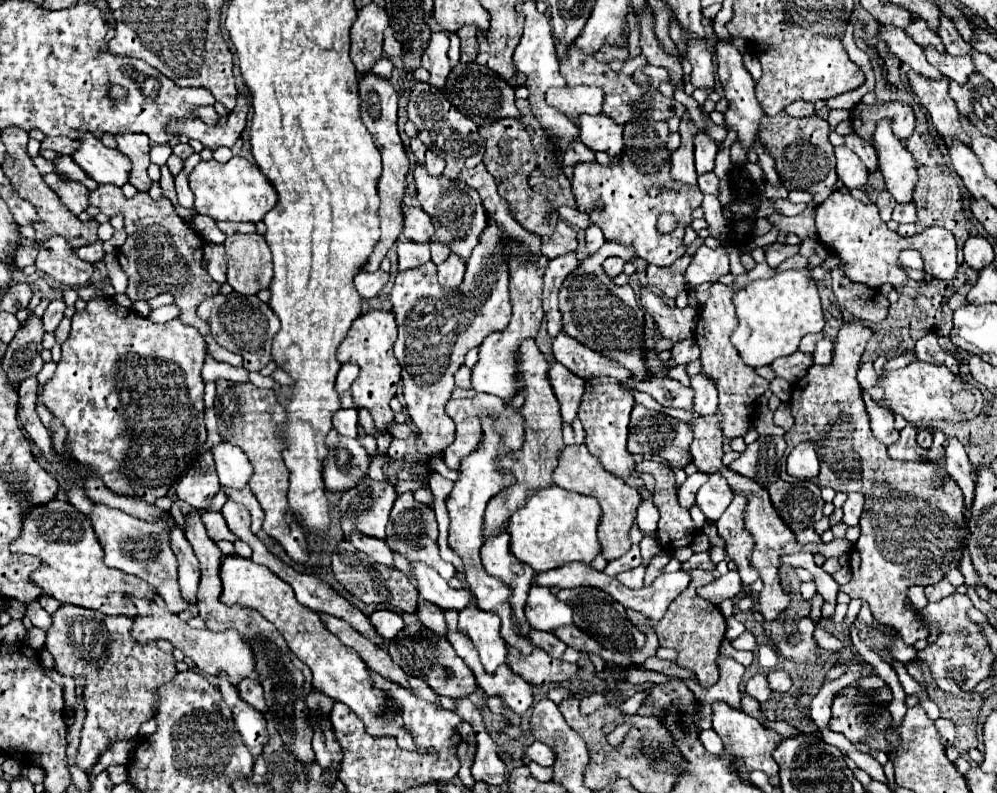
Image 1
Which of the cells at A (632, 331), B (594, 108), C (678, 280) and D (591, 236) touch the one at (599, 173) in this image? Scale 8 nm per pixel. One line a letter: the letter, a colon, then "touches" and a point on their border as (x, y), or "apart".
A: touches (616, 242)
B: apart
C: touches (666, 266)
D: touches (600, 230)

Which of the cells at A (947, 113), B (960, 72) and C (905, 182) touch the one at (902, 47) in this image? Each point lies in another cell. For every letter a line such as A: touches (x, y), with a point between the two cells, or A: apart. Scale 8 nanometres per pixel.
A: touches (926, 76)
B: touches (931, 65)
C: apart

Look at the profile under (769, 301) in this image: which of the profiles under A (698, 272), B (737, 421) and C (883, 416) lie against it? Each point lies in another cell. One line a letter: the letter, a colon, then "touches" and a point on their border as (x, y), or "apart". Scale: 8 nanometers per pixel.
A: apart
B: touches (737, 319)
C: apart

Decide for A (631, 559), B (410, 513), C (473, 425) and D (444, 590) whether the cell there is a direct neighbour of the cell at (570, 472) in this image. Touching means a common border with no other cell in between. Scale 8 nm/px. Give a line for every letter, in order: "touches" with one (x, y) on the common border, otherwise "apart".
A: touches (622, 555)
B: apart
C: apart
D: apart

